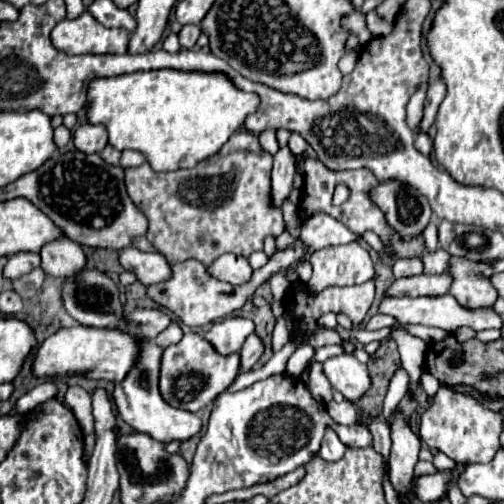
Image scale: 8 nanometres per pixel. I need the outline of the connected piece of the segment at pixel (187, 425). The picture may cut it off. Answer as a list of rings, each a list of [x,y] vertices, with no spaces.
[[[144,339],[140,347],[140,357],[134,367],[134,371],[116,385],[112,397],[114,405],[120,413],[120,417],[136,431],[152,435],[160,443],[170,443],[170,441],[180,441],[184,443],[186,439],[194,437],[202,429],[202,419],[196,413],[182,411],[170,407],[166,401],[162,401],[160,391],[158,391],[158,369],[160,369],[160,357],[162,357],[162,347],[154,345],[152,341]]]

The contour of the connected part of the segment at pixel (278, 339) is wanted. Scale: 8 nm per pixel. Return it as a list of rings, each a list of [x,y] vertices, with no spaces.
[[[278,317],[276,319],[276,325],[274,325],[274,333],[272,333],[272,351],[280,351],[286,343],[290,341],[290,333],[286,329],[286,321],[284,317]]]

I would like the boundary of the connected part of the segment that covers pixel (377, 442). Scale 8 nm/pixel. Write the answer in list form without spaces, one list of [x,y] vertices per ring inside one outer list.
[[[372,417],[370,423],[366,425],[366,429],[372,433],[374,437],[374,449],[378,453],[382,453],[386,459],[388,459],[388,453],[390,453],[390,429],[388,429],[388,423],[384,419],[378,419],[378,417]]]

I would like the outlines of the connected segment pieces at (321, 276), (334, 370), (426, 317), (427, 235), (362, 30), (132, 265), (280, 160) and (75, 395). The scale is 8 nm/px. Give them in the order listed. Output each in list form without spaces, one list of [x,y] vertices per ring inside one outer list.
[[[358,241],[324,247],[310,255],[312,277],[308,287],[312,293],[322,291],[324,287],[350,287],[366,283],[374,277],[374,265],[366,249]]]
[[[354,355],[330,357],[328,361],[324,361],[324,373],[328,375],[330,385],[352,403],[358,403],[372,385],[368,367],[360,363]]]
[[[442,295],[442,297],[416,297],[416,299],[412,299],[412,297],[400,297],[400,299],[390,297],[390,299],[382,301],[380,313],[392,315],[400,323],[420,323],[420,325],[440,327],[440,329],[448,329],[448,331],[456,331],[458,327],[472,327],[474,331],[500,329],[502,327],[500,315],[494,313],[492,309],[474,309],[474,311],[468,311],[468,309],[460,307],[452,295]]]
[[[432,219],[424,229],[424,241],[428,243],[428,251],[436,251],[438,247],[438,221]]]
[[[360,9],[350,11],[348,15],[344,15],[344,19],[340,21],[340,25],[350,33],[356,35],[360,39],[360,45],[366,45],[372,39],[370,29],[366,27],[366,15]]]
[[[130,247],[120,251],[120,263],[126,271],[132,271],[146,287],[164,283],[164,279],[172,277],[172,269],[160,253],[144,253]]]
[[[282,147],[274,155],[274,169],[272,169],[272,191],[270,191],[270,203],[272,207],[282,207],[284,201],[292,201],[294,205],[300,203],[302,191],[294,189],[294,157],[288,147]]]
[[[78,385],[68,387],[64,395],[64,405],[74,413],[78,419],[84,435],[90,435],[94,431],[94,419],[92,419],[92,403],[90,403],[90,393]]]

